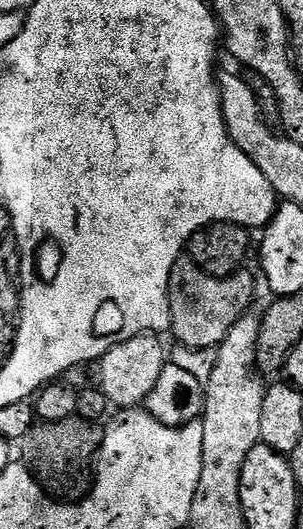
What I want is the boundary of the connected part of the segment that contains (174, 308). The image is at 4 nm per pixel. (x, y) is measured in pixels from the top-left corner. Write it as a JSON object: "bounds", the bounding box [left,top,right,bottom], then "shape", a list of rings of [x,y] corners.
{"bounds":[170,256,254,350],"shape":[[[189,256],[176,260],[170,277],[170,330],[190,350],[210,350],[222,343],[224,336],[232,332],[232,324],[247,317],[250,301],[254,298],[254,278],[243,268],[237,274],[229,274],[227,278],[214,278],[205,270],[201,270]]]}

